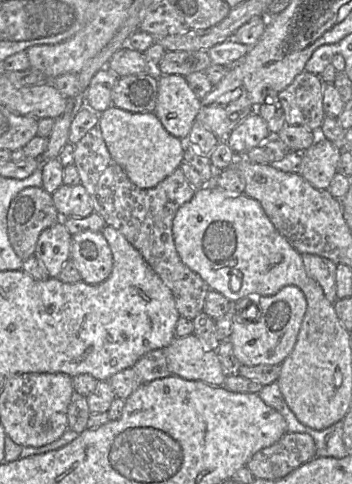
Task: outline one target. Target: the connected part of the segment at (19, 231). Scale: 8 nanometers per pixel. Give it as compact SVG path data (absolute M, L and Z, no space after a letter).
M28 187L19 192L11 201L7 215L7 232L10 244L23 261L34 255L40 234L62 217L58 213L53 197L42 187Z

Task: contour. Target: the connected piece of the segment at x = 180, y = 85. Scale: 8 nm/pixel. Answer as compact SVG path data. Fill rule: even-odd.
M161 75L153 113L172 136L186 141L200 109L200 100L184 76Z

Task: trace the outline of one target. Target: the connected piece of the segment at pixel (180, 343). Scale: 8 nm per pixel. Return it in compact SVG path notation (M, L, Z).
M196 335L176 337L164 349L172 375L210 385L223 385L226 375L217 352L207 348Z

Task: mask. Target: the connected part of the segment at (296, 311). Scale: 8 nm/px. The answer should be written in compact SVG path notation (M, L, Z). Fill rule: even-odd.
M288 285L272 296L256 296L242 309L242 312L253 304L260 311L260 317L256 321L244 320L235 304L236 315L228 339L233 346L234 354L244 366L280 365L296 344L307 309L306 298L297 286Z

